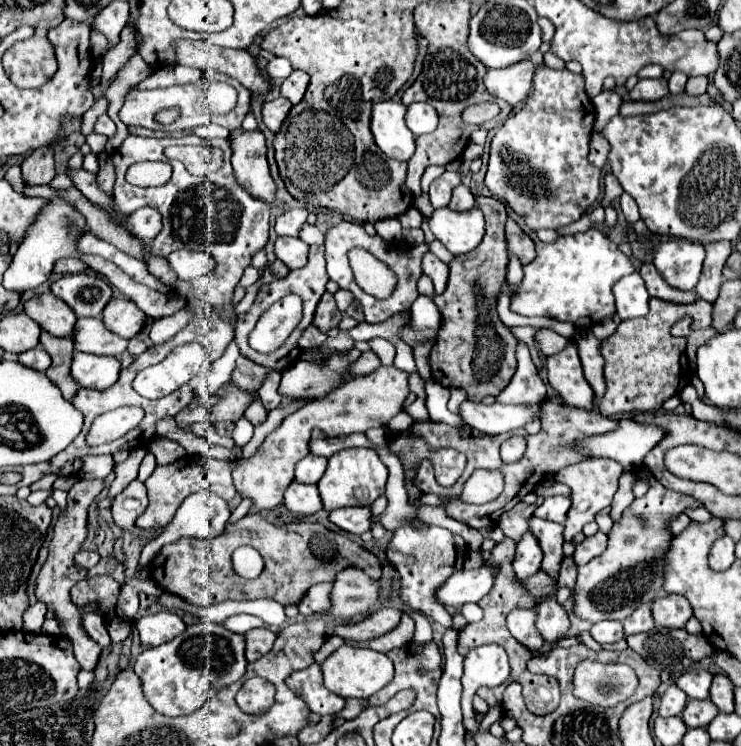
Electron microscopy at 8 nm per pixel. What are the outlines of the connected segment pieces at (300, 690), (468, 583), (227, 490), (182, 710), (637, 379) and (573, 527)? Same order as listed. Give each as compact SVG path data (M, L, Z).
M313 663L311 667L307 667L303 671L291 673L285 683L319 717L335 715L335 713L339 713L345 707L345 699L343 697L339 697L339 695L335 695L335 693L325 689L321 667L317 663Z
M481 565L479 569L463 569L455 571L437 591L439 603L461 607L465 603L479 603L489 591L491 585L495 583L495 573L499 573L497 565Z
M185 455L185 457L177 459L173 465L155 467L153 475L145 481L145 485L147 485L147 493L149 493L149 507L139 517L141 529L159 529L159 527L169 525L173 521L179 505L183 503L183 499L195 491L209 489L215 495L223 497L225 501L231 501L235 495L229 465L225 461L217 461L217 459L205 457L205 455Z
M205 619L189 625L185 633L163 643L159 647L145 649L133 671L141 679L143 693L147 701L167 717L179 717L193 713L199 709L209 697L215 695L217 689L223 689L245 675L247 659L245 659L245 639L243 635L231 633L223 625L211 623Z
M653 297L645 317L621 321L617 331L601 343L607 391L599 401L599 413L611 417L627 411L655 411L663 407L665 399L679 395L691 383L691 367L685 355L687 339L671 337L669 329L683 315L693 315L693 329L705 329L711 325L711 311L713 305L703 299L683 305Z
M589 459L589 461L583 461L583 463L577 463L577 465L569 465L565 469L561 469L557 475L555 475L555 481L559 483L565 483L571 487L573 495L571 495L571 509L567 513L567 519L564 523L565 530L563 537L565 541L571 541L577 533L581 533L581 529L591 523L595 519L595 515L609 507L611 501L613 501L613 495L617 491L617 479L621 477L623 473L623 465L619 465L617 461L599 461L599 459Z

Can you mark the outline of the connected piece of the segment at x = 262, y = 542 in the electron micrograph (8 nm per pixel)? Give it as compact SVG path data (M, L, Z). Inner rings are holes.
M247 513L243 519L239 519L237 523L231 523L225 527L225 533L215 537L215 539L207 539L207 541L195 541L195 537L183 537L179 541L173 541L171 545L165 545L159 555L151 561L151 579L163 589L169 591L171 595L177 595L193 605L199 607L209 607L227 599L235 599L235 601L251 601L251 599L273 599L281 605L291 605L291 603L299 603L301 597L305 595L305 591L321 581L333 581L335 573L355 565L359 569L363 569L369 577L379 579L381 577L381 563L377 559L375 553L367 551L365 547L357 545L355 541L351 541L349 537L335 533L327 527L323 527L321 523L289 523L289 525L271 525L265 519L261 519L259 513ZM241 545L251 545L255 547L261 557L265 559L265 569L263 573L253 579L253 581L245 581L243 577L239 577L233 567L231 567L231 555L237 547Z

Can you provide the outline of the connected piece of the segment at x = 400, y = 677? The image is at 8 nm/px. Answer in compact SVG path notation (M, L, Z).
M433 641L425 647L415 647L409 643L403 647L391 649L387 653L387 657L393 659L395 677L387 687L383 687L383 691L375 693L369 699L369 703L383 705L401 689L431 689L431 713L439 719L435 693L437 693L437 685L439 685L439 677L441 677L441 653L439 653L437 645Z

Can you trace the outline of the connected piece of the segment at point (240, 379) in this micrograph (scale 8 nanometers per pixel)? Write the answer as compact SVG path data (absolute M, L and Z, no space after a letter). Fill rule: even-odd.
M239 357L237 367L235 367L233 375L231 375L231 383L239 385L239 389L243 389L243 391L257 394L261 383L267 379L267 373L271 373L271 369L259 367L257 363L253 363L253 361L245 359L245 357Z

